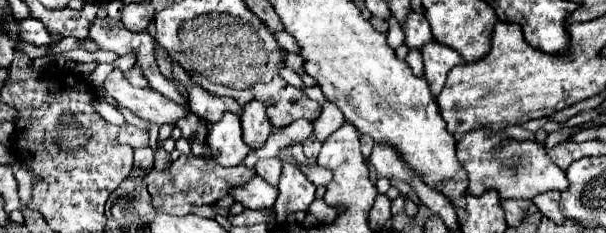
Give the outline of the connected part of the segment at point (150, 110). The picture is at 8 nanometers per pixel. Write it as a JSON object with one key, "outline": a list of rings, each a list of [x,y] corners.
{"outline":[[[113,70],[103,88],[107,90],[109,96],[113,96],[121,106],[129,108],[133,114],[137,114],[139,118],[153,122],[153,124],[169,124],[175,126],[177,120],[181,120],[181,116],[185,116],[185,112],[189,112],[187,106],[181,104],[173,104],[173,100],[167,100],[165,96],[157,94],[155,90],[147,88],[135,88],[131,86],[121,70]]]}

